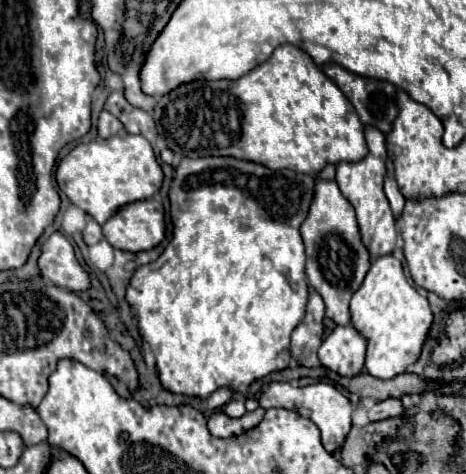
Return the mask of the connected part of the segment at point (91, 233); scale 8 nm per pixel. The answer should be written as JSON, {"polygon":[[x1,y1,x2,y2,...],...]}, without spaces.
{"polygon":[[88,217,88,225,86,225,86,229,82,231,82,237,84,237,86,245,94,245,94,243,98,243,98,241,104,239,102,227,100,227,92,217]]}

